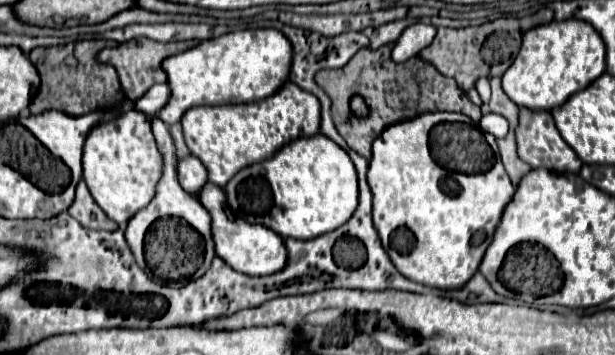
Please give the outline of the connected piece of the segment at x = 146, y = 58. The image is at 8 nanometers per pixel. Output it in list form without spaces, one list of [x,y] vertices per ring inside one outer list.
[[[140,37],[140,39],[126,41],[126,43],[122,43],[122,45],[118,45],[118,47],[112,47],[112,49],[102,49],[102,51],[98,53],[98,61],[116,67],[126,97],[132,99],[132,101],[138,101],[138,99],[142,97],[142,93],[146,93],[146,89],[150,89],[150,87],[156,85],[156,83],[166,83],[166,81],[168,81],[166,71],[162,69],[162,61],[164,61],[166,57],[184,53],[184,51],[192,49],[194,45],[198,45],[198,43],[200,43],[200,41],[172,41],[172,43],[158,43],[158,41]]]

